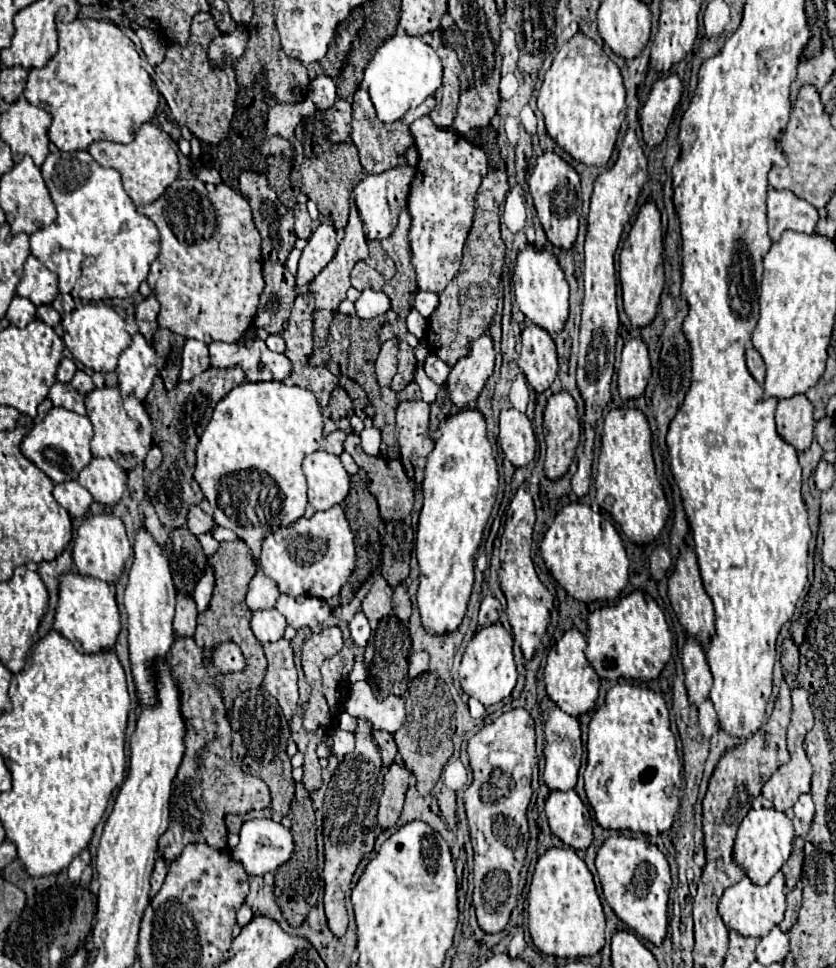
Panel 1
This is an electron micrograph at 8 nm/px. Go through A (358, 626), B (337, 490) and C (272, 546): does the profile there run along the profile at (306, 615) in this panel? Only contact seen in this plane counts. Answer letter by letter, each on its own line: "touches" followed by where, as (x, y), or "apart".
A: apart
B: apart
C: touches (315, 596)

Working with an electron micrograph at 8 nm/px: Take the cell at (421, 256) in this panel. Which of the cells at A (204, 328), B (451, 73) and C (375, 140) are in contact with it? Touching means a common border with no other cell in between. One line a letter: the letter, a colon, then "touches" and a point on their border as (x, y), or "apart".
A: apart
B: touches (435, 124)
C: touches (411, 134)

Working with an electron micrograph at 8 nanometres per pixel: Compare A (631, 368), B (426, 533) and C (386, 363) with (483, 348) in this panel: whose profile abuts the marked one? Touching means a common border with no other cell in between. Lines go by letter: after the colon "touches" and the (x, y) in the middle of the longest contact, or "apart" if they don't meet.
A: apart
B: touches (465, 409)
C: apart

